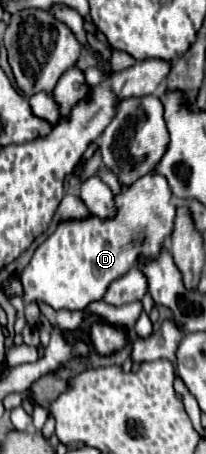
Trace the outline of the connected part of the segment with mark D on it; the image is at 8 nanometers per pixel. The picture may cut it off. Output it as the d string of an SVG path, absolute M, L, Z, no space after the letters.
M148 173L134 181L128 187L122 187L118 195L114 195L116 211L108 219L100 219L96 215L90 215L86 219L70 219L62 221L56 231L34 251L30 263L26 265L24 273L20 275L20 281L24 279L24 301L44 301L54 311L68 309L78 311L86 309L94 301L102 301L110 283L126 275L130 269L138 267L140 261L154 261L158 259L160 251L164 249L166 239L172 237L174 231L174 219L176 219L176 205L172 203L172 191L164 175Z

